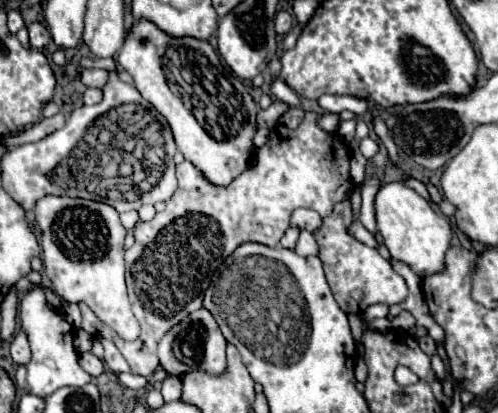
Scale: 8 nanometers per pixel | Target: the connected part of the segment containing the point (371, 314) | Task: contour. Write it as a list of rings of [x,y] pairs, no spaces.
[[[373,304],[369,306],[365,312],[363,312],[363,332],[370,330],[369,324],[379,318],[379,316],[387,316],[389,314],[389,308],[385,304]]]

